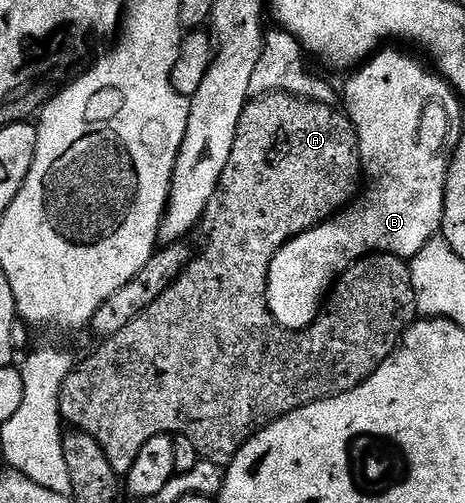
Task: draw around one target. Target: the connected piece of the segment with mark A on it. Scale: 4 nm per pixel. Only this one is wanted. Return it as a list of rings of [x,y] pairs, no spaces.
[[[273,93],[251,97],[242,109],[238,135],[232,144],[232,154],[228,156],[228,164],[218,181],[218,191],[212,196],[208,208],[202,214],[200,223],[201,229],[206,229],[206,243],[202,251],[197,251],[196,256],[191,257],[182,275],[173,282],[165,292],[140,316],[136,316],[128,324],[128,328],[120,328],[116,336],[105,339],[102,346],[95,354],[87,356],[83,362],[79,361],[70,375],[64,380],[64,388],[60,392],[60,412],[63,423],[69,424],[73,429],[82,430],[91,434],[104,448],[104,454],[108,456],[108,464],[112,464],[114,473],[125,476],[136,464],[144,444],[156,436],[165,434],[184,435],[195,445],[199,459],[225,468],[235,458],[239,448],[250,439],[257,430],[295,411],[296,408],[304,408],[313,402],[319,402],[325,398],[335,398],[337,394],[348,392],[356,388],[364,380],[388,360],[390,353],[401,343],[406,329],[414,325],[419,317],[418,305],[416,304],[416,292],[412,288],[412,276],[405,258],[397,258],[394,254],[367,254],[366,257],[354,263],[349,270],[342,273],[342,277],[334,283],[328,297],[324,302],[324,309],[319,313],[318,319],[306,330],[289,330],[284,328],[273,316],[266,303],[266,281],[272,260],[276,252],[289,238],[294,238],[304,231],[310,230],[313,226],[320,225],[327,218],[346,209],[354,201],[364,182],[364,167],[358,137],[350,119],[346,117],[341,109],[333,105],[315,102],[309,98],[300,98],[297,94]]]

